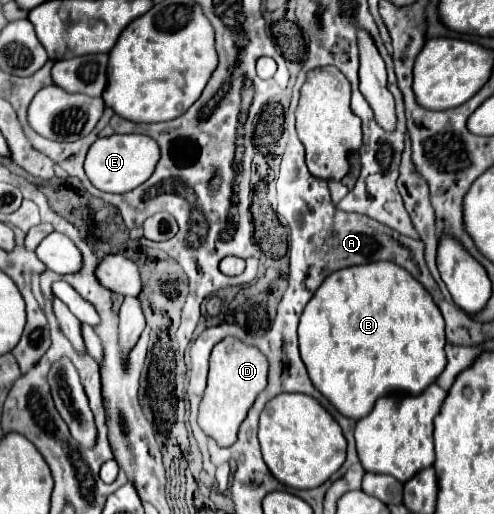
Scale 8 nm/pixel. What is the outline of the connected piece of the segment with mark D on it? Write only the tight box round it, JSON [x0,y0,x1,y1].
[198,337,268,447]

